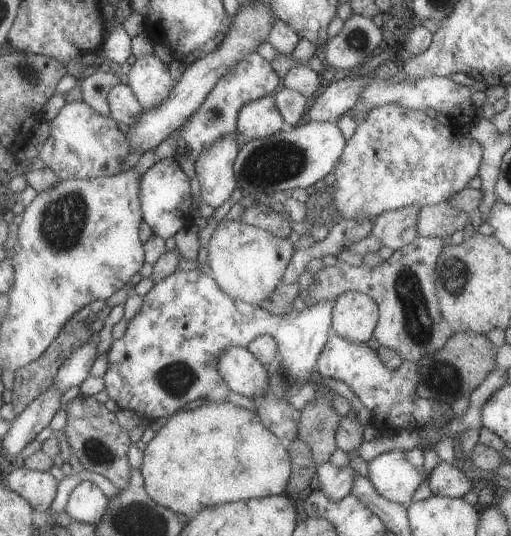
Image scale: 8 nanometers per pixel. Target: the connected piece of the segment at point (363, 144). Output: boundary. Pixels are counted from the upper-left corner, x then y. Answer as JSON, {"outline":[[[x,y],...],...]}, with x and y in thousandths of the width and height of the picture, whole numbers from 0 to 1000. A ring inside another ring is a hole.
{"outline":[[[779,192],[732,200],[716,226],[699,231],[693,252],[679,261],[677,274],[654,310],[654,386],[673,410],[720,420],[751,394],[802,382],[824,388],[877,377],[885,364],[914,351],[920,336],[935,326],[945,285],[943,267],[902,248],[888,231],[877,237],[865,233],[853,220],[838,218],[832,207],[787,200]]]}

